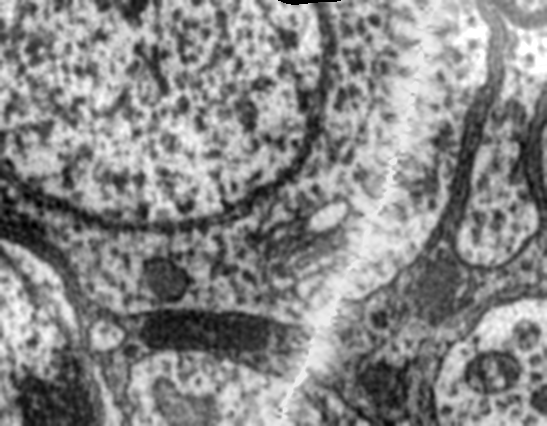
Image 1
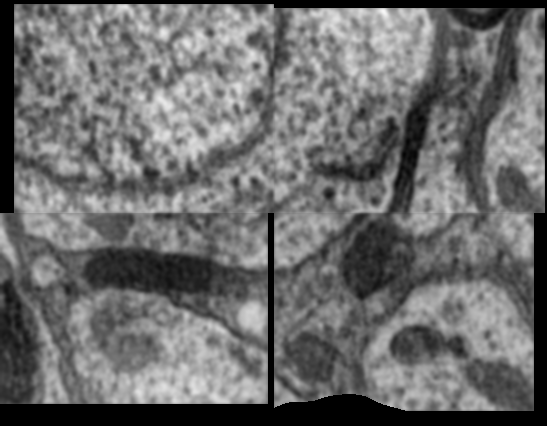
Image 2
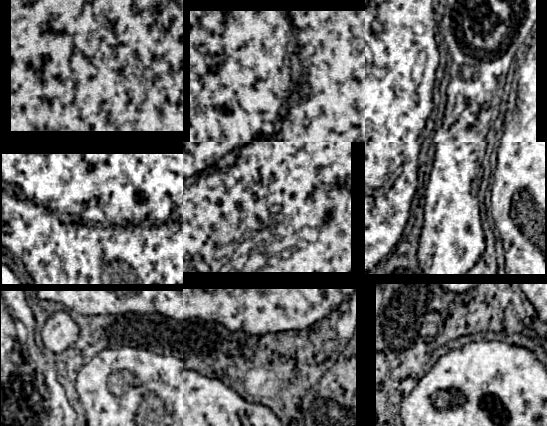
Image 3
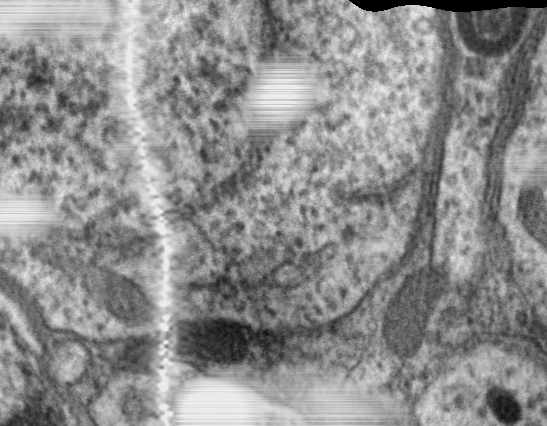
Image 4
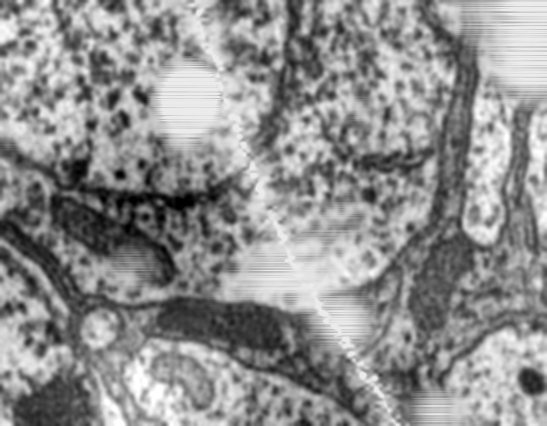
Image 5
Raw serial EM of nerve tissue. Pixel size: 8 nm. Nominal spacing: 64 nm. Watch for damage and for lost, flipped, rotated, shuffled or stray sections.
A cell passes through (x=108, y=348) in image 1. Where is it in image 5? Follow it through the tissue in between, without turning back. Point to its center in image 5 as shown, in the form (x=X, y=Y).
(x=101, y=328)

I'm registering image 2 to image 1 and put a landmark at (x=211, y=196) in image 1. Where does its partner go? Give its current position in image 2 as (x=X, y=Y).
(x=178, y=164)

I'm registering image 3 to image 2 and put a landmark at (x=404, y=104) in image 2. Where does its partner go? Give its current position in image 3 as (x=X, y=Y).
(x=410, y=137)

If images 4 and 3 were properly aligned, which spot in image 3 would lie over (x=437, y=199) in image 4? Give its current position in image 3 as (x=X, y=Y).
(x=428, y=191)

